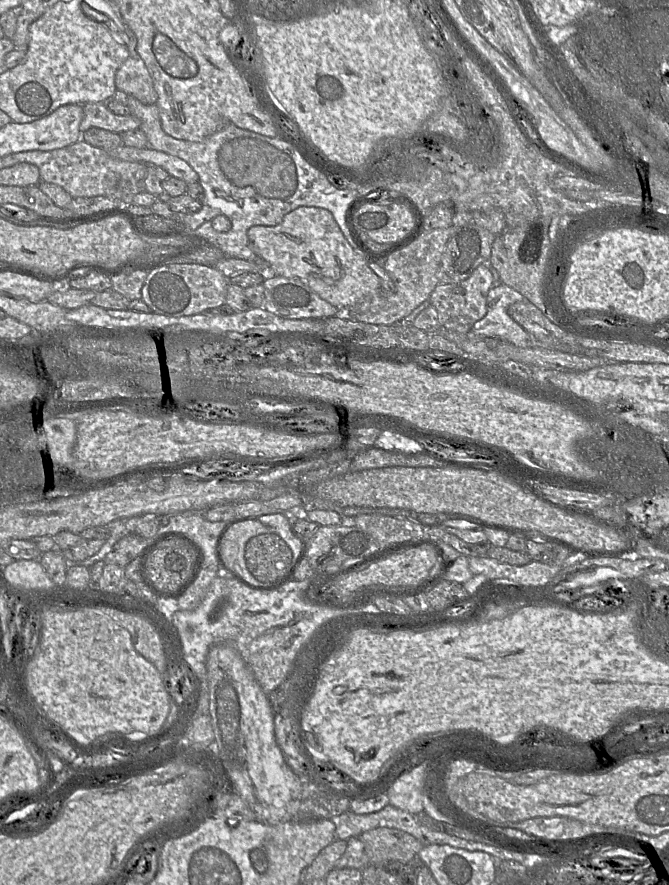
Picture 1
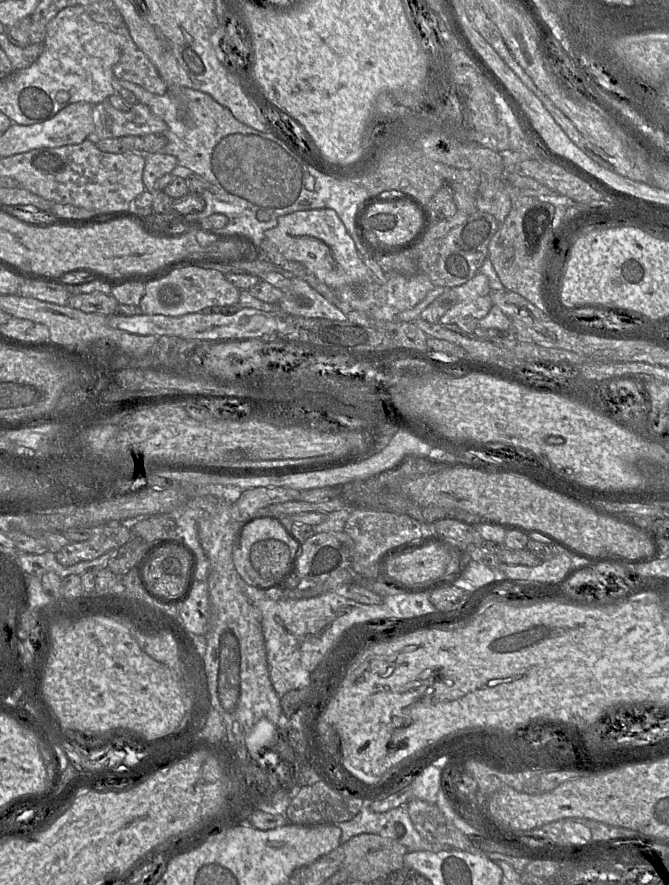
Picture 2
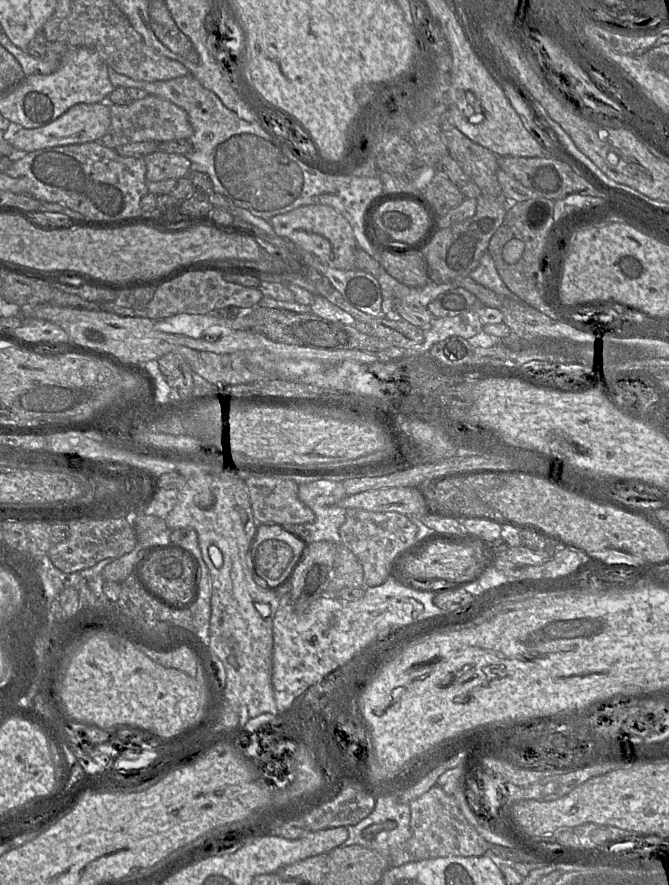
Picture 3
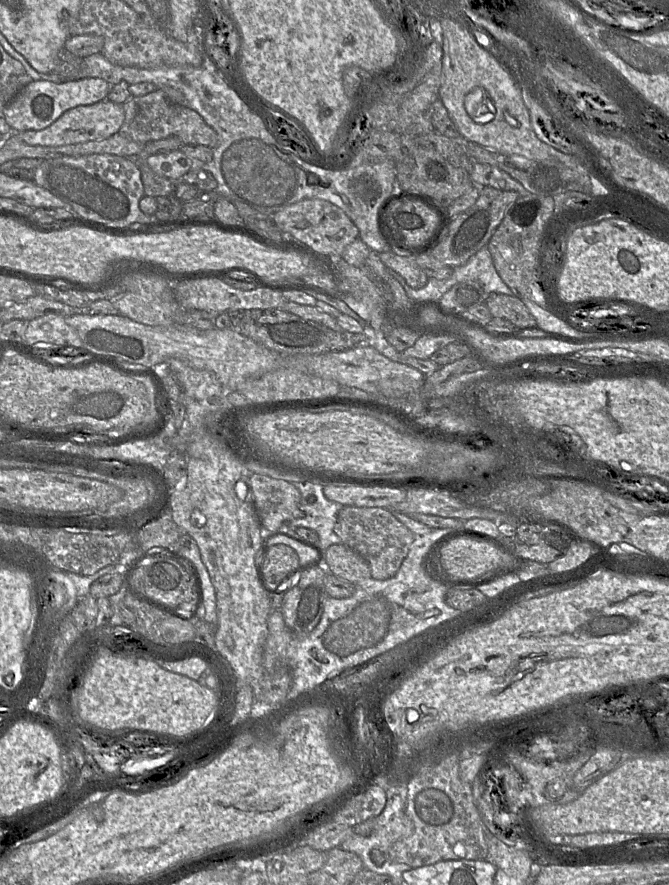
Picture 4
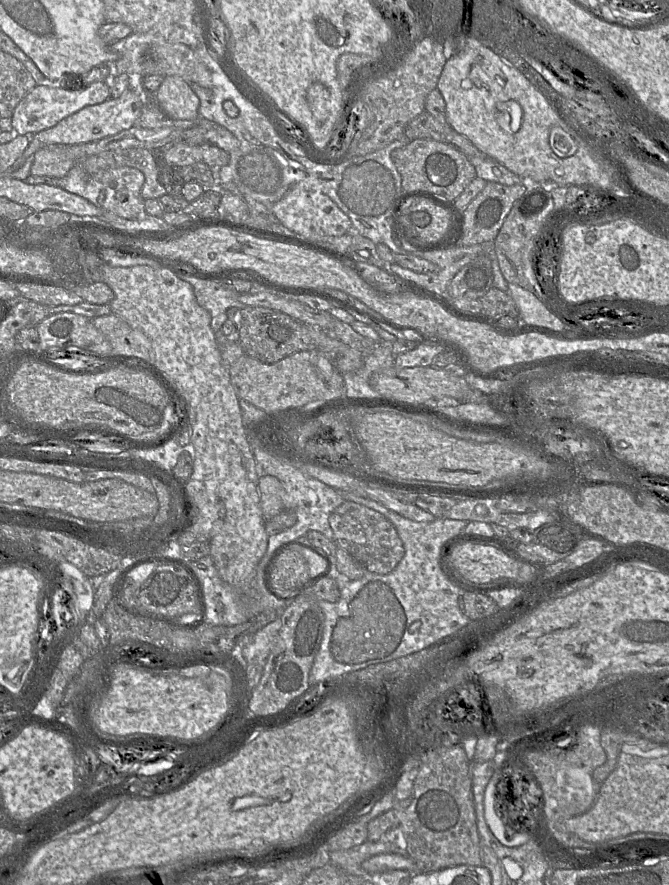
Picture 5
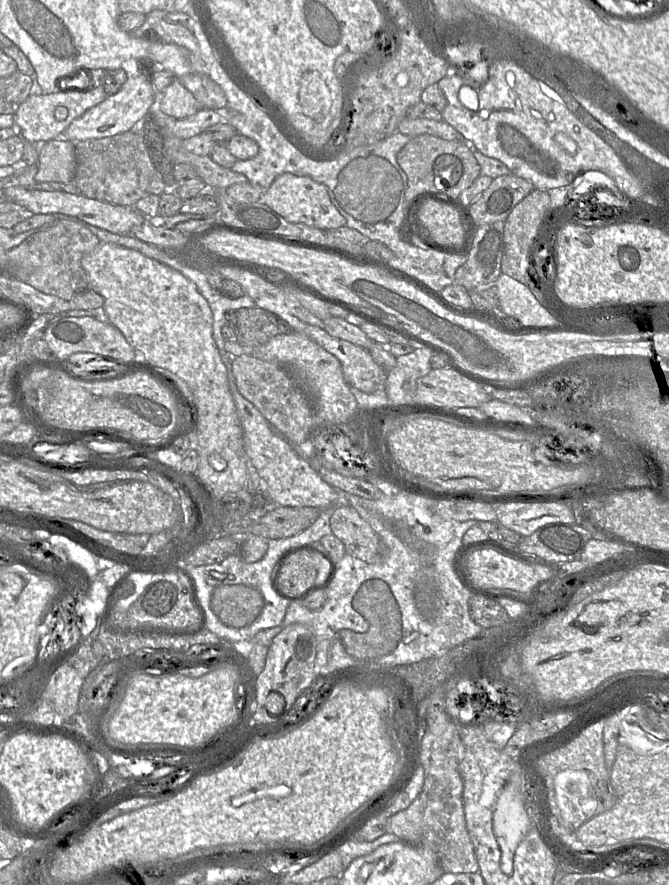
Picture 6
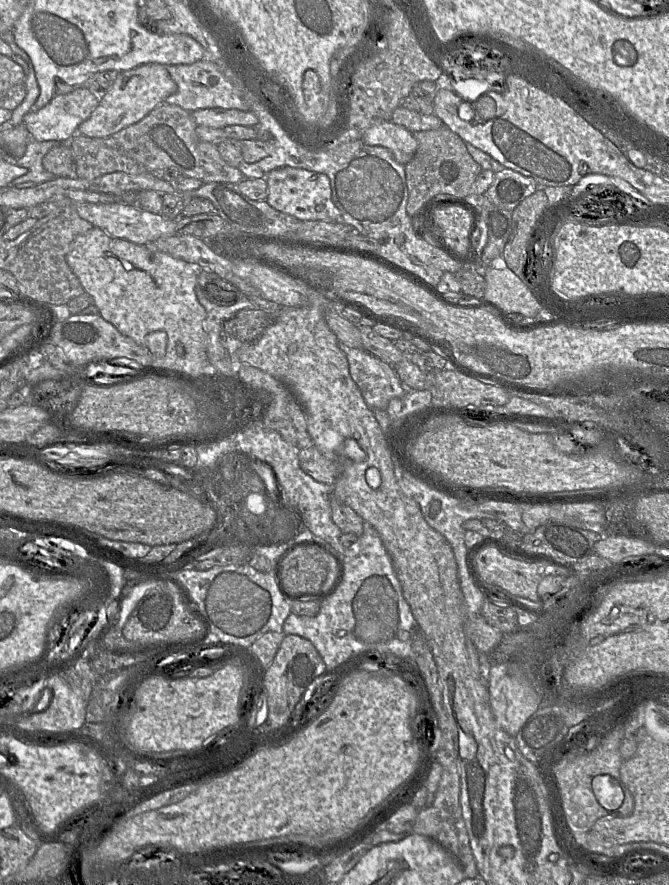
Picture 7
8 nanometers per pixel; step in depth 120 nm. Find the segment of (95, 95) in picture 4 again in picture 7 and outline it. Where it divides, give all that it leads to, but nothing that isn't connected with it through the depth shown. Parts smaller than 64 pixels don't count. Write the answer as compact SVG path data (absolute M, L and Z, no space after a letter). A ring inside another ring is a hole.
M87 88L58 93L40 110L26 113L23 123L36 141L69 142L99 102Z

